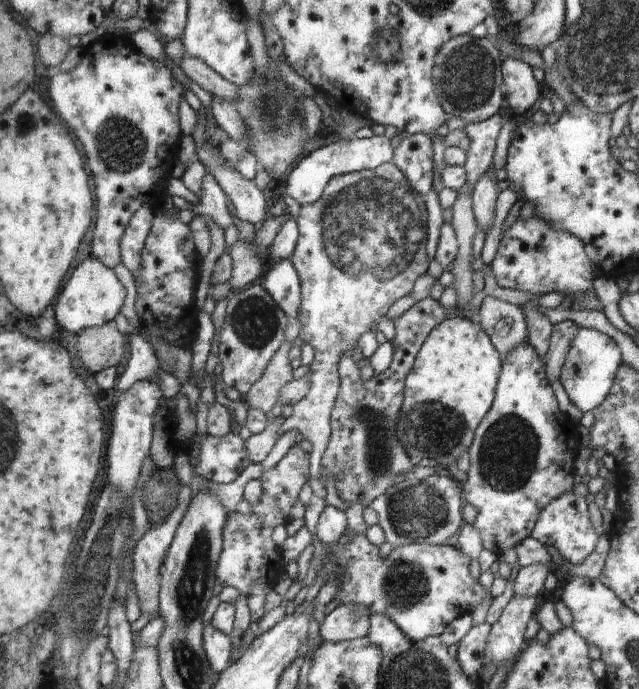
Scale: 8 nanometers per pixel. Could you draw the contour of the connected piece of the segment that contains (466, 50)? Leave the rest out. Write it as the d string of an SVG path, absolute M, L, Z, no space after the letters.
M458 35L445 42L436 53L432 69L432 82L440 106L447 112L461 118L465 124L477 123L494 116L504 102L504 84L501 66L504 56L498 50L496 42L490 38L474 38L468 35Z

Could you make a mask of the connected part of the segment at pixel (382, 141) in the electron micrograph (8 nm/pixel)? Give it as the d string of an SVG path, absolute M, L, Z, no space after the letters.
M373 135L363 139L353 136L322 146L301 158L298 165L292 170L286 184L287 195L294 198L300 206L314 204L322 196L328 181L333 177L350 175L360 172L364 168L368 170L368 168L376 168L384 163L391 163L393 150L390 139L385 135Z

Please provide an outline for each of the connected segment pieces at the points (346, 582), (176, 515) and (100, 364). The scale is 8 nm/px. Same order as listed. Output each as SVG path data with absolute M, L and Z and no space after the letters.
M346 530L336 542L322 544L327 550L323 566L327 562L333 564L326 582L337 566L343 571L337 582L336 598L340 605L360 605L368 609L369 616L387 616L417 643L431 636L439 637L454 618L472 614L483 599L492 597L491 592L470 575L469 556L452 543L408 543L394 547L385 558L378 555L379 548L364 533L350 535Z
M180 484L172 512L168 513L165 520L158 526L148 529L142 538L133 546L133 554L131 556L133 558L133 568L130 582L134 582L141 614L148 614L151 620L159 616L159 586L161 583L160 568L162 568L162 561L166 556L168 547L172 542L180 521L189 507L193 495L190 487Z
M114 321L90 327L78 335L76 348L84 366L96 374L108 367L118 367L128 335L120 333Z

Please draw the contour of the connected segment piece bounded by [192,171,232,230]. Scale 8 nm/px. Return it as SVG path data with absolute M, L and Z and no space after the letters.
M210 171L203 177L201 191L199 202L192 208L193 212L212 218L224 230L228 224L232 223L230 210L228 210L228 198Z

